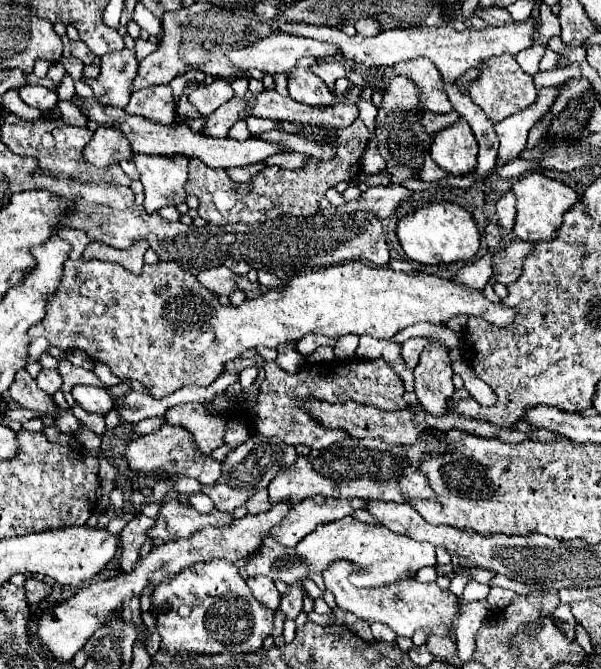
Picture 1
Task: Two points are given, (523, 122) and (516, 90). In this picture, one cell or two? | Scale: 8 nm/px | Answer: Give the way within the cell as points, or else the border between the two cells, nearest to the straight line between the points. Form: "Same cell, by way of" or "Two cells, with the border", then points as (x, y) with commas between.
Two cells, with the border (494, 125), (534, 105), (538, 98), (538, 90)

